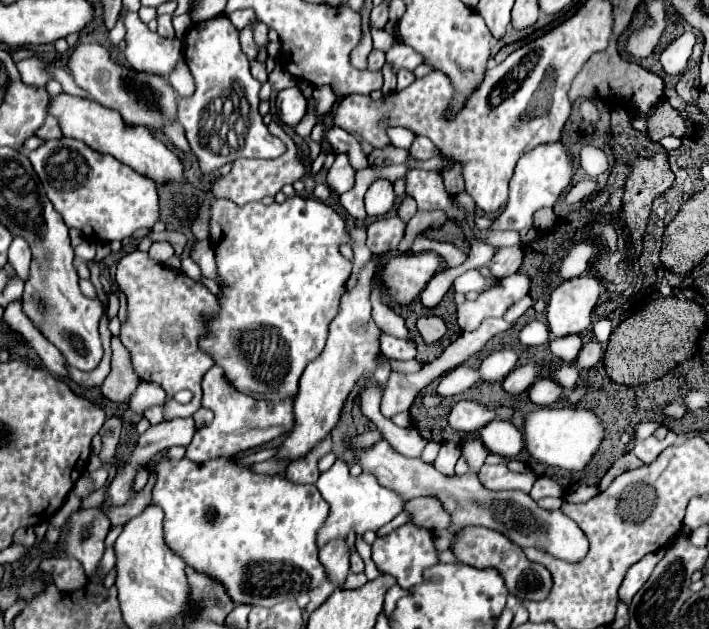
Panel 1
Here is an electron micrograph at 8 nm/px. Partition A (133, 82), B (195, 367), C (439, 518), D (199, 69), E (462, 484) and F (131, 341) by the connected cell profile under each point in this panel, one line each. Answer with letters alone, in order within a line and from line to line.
A
B F
C
D
E

